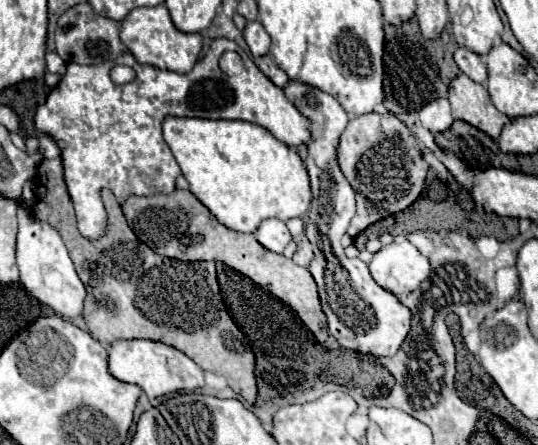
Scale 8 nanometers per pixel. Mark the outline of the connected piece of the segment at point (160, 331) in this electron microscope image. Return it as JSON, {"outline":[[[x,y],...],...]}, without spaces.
{"outline":[[[61,157],[45,159],[37,169],[35,215],[39,219],[45,219],[47,223],[53,223],[53,227],[57,227],[57,231],[61,233],[61,237],[69,249],[69,257],[75,265],[79,279],[85,285],[85,291],[87,291],[85,305],[83,305],[83,319],[85,319],[85,325],[89,327],[89,333],[103,347],[109,347],[117,339],[149,339],[149,341],[161,341],[165,345],[171,345],[171,347],[183,351],[201,369],[223,375],[233,391],[241,393],[241,397],[247,403],[255,403],[255,395],[257,395],[255,373],[253,373],[255,371],[255,355],[253,355],[251,347],[247,349],[247,339],[237,329],[237,325],[233,323],[233,319],[229,317],[229,313],[225,309],[225,303],[221,299],[221,291],[217,285],[217,277],[215,277],[215,263],[213,261],[185,263],[185,261],[177,261],[177,259],[169,259],[169,257],[161,257],[161,255],[153,253],[129,229],[129,225],[123,217],[121,205],[117,203],[115,195],[109,189],[105,189],[105,191],[101,191],[101,197],[103,197],[105,211],[107,211],[107,229],[105,229],[103,237],[91,241],[91,239],[83,237],[77,229],[73,203],[71,203],[71,197],[67,193],[67,185],[63,179]]]}

